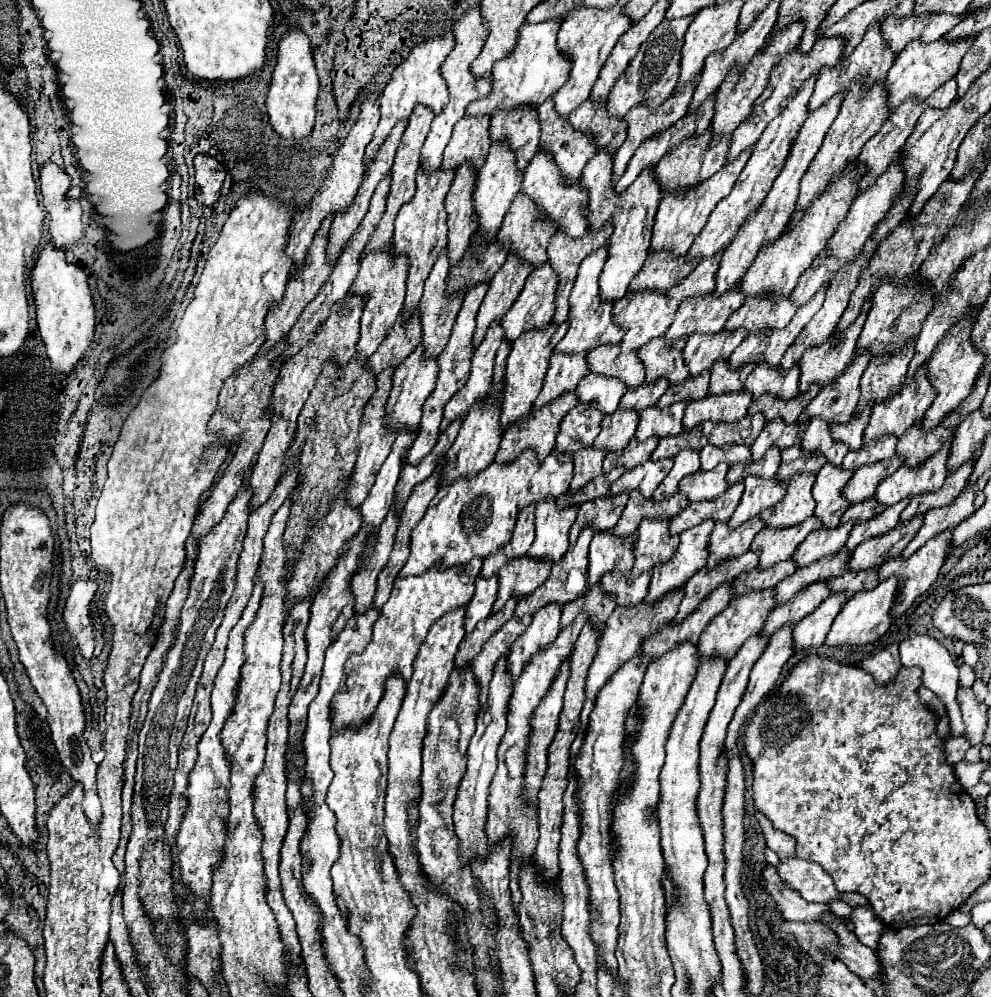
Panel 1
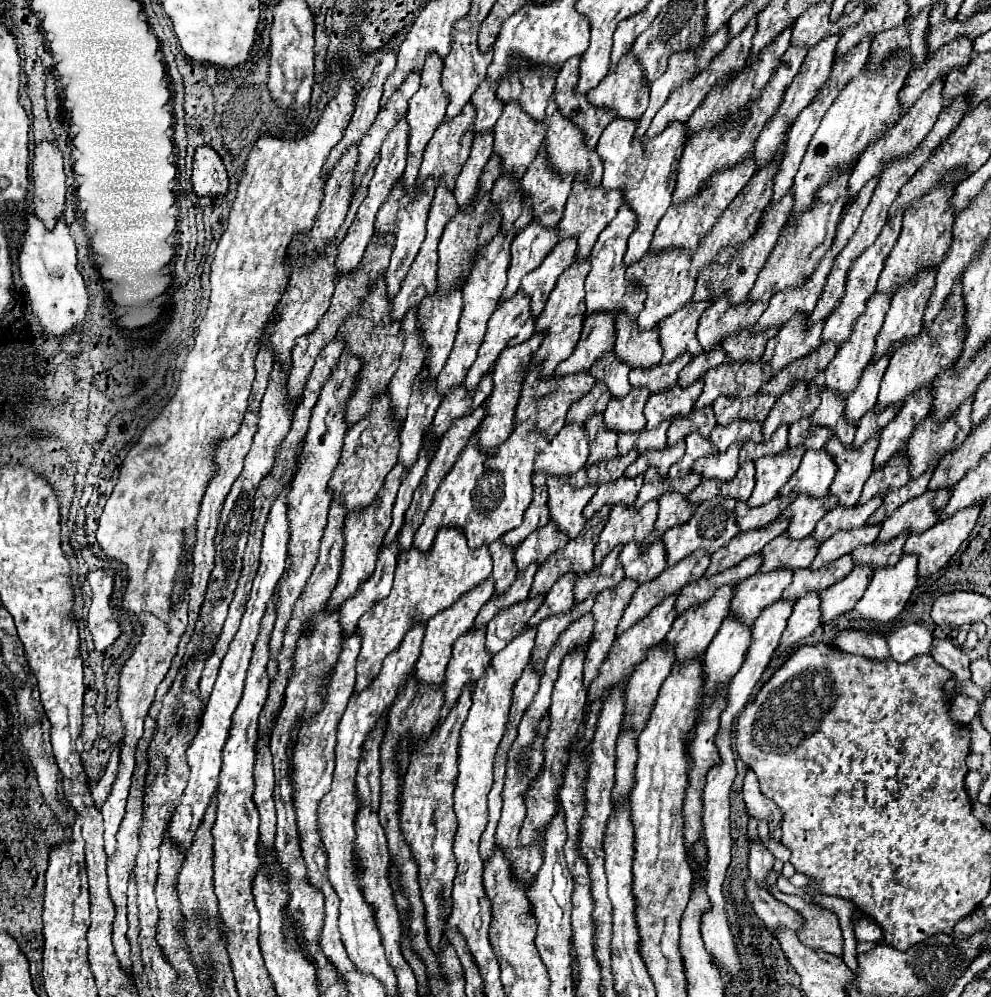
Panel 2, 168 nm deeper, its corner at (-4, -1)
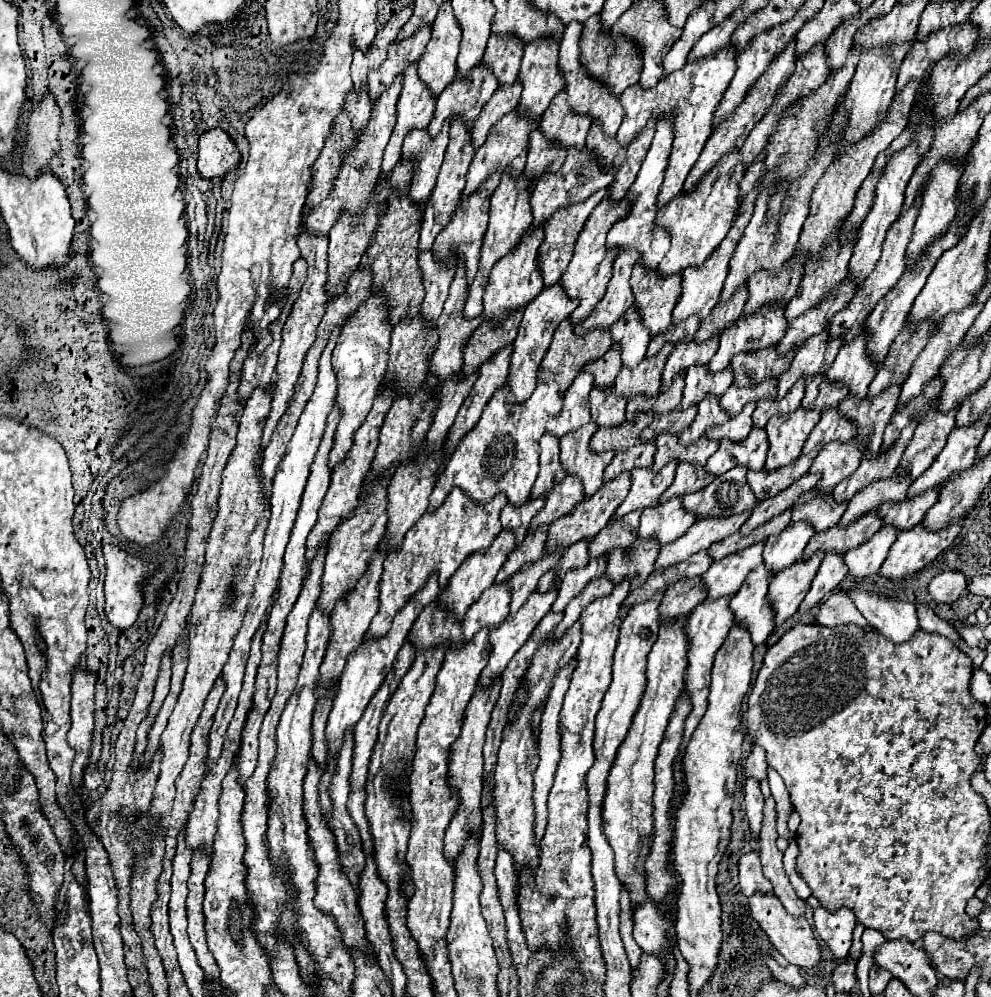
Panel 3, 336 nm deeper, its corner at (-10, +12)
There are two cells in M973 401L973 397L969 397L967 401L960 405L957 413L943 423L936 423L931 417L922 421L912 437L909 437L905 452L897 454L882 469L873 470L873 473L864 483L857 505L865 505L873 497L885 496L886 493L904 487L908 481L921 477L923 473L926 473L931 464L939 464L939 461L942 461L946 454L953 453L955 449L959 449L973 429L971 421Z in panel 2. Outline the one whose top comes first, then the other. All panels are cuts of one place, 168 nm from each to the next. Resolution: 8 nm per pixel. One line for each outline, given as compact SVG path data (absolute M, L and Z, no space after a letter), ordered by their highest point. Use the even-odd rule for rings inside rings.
M969 397L967 401L964 401L960 405L960 409L957 409L957 413L952 417L949 417L943 423L936 423L931 417L926 418L913 433L912 437L909 437L908 446L906 447L906 458L908 458L908 471L910 480L921 477L923 473L927 472L927 469L931 464L939 464L939 461L948 453L953 453L955 449L959 449L960 446L967 440L968 434L972 432L973 426L971 421L971 412L973 406L973 397Z
M900 452L885 467L873 470L873 473L864 483L861 497L857 505L865 505L876 496L885 496L893 490L907 485L910 480L908 471L908 458L906 452Z

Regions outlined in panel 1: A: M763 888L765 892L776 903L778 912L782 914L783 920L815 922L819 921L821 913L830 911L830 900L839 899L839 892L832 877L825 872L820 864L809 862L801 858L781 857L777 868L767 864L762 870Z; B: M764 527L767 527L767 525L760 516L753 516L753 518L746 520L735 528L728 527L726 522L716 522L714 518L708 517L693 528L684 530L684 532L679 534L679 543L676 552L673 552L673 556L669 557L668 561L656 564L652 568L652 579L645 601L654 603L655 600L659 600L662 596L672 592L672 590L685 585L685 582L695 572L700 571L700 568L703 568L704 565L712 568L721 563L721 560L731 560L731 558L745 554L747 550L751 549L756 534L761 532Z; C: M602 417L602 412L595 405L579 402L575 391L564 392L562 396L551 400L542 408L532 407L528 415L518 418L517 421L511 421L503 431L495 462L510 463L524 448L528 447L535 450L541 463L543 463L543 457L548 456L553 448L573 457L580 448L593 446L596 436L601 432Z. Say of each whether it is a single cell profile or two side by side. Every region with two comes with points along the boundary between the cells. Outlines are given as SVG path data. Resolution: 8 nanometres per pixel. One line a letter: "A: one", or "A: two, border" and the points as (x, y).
A: two, border (777, 868), (777, 875), (785, 887), (797, 891), (808, 902), (826, 903)
B: two, border (716, 522), (708, 540), (709, 554), (706, 561), (707, 564)
C: two, border (579, 402), (559, 423), (555, 447)

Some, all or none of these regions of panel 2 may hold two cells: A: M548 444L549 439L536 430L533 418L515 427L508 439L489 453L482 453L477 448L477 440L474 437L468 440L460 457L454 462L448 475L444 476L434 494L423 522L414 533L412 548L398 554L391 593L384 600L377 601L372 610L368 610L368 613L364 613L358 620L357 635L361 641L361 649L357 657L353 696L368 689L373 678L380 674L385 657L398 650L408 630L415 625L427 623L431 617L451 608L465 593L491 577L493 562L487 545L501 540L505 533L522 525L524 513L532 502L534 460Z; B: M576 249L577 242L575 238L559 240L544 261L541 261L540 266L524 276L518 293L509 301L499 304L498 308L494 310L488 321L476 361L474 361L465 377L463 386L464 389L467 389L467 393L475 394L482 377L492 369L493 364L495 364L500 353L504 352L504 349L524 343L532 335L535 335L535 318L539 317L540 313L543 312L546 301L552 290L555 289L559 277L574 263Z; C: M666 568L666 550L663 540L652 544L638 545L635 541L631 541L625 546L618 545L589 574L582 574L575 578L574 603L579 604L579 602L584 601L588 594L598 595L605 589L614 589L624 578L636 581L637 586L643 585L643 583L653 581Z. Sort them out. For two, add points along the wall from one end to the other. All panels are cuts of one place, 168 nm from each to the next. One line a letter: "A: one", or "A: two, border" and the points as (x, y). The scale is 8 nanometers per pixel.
A: two, border (486, 545), (471, 548), (457, 527), (442, 526), (428, 552), (412, 546)
B: two, border (520, 289), (528, 298), (528, 311), (534, 318)
C: two, border (623, 546), (618, 554), (618, 559), (625, 577)

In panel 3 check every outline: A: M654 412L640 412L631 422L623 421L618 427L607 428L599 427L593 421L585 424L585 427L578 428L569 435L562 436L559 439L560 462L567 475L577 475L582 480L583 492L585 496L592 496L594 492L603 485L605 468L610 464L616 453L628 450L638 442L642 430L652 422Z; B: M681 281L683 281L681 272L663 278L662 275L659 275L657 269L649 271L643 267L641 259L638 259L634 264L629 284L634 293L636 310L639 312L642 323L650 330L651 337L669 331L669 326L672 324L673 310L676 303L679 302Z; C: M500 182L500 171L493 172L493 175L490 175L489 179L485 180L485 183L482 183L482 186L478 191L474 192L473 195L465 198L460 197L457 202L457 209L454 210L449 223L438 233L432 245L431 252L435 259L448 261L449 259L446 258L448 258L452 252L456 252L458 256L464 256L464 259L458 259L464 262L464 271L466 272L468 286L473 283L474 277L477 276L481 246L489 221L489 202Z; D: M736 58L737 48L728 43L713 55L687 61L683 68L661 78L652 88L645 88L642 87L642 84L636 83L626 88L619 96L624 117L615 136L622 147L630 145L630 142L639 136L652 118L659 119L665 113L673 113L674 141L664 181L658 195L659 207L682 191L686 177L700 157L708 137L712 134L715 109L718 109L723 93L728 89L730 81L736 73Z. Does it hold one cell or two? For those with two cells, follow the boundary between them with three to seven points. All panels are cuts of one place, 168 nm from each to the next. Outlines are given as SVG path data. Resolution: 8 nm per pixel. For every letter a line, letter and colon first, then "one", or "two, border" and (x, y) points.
A: two, border (598, 426), (589, 439), (589, 445), (596, 451), (615, 450), (617, 452)
B: one
C: one
D: one

